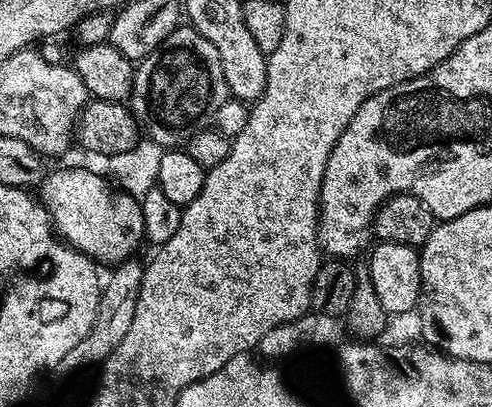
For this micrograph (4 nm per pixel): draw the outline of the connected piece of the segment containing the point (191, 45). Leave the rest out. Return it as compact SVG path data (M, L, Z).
M181 24L174 32L170 32L163 44L150 57L143 59L135 67L135 71L130 109L136 117L136 125L142 128L147 137L149 134L160 148L176 148L187 143L189 138L193 138L198 131L209 125L210 120L215 119L218 108L222 108L222 104L230 98L226 72L222 72L222 59L214 44L210 44L206 36L202 36L188 24Z

